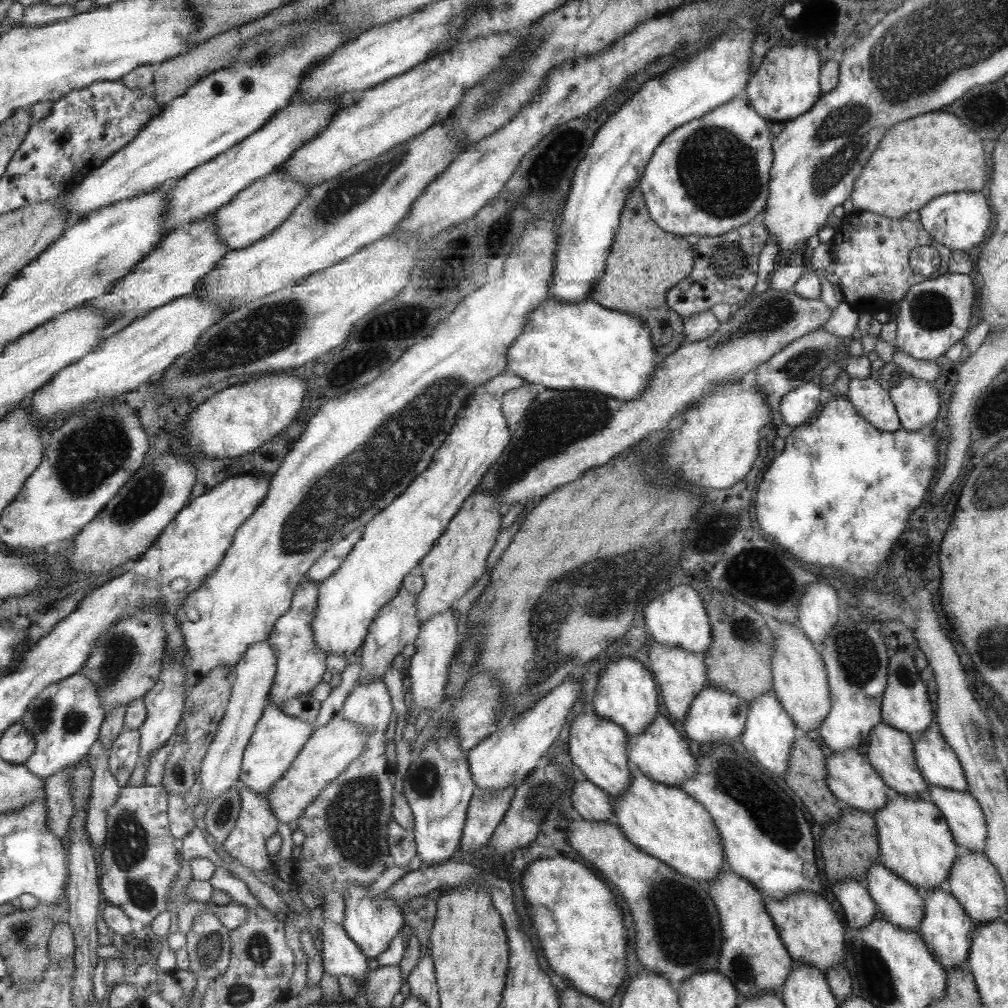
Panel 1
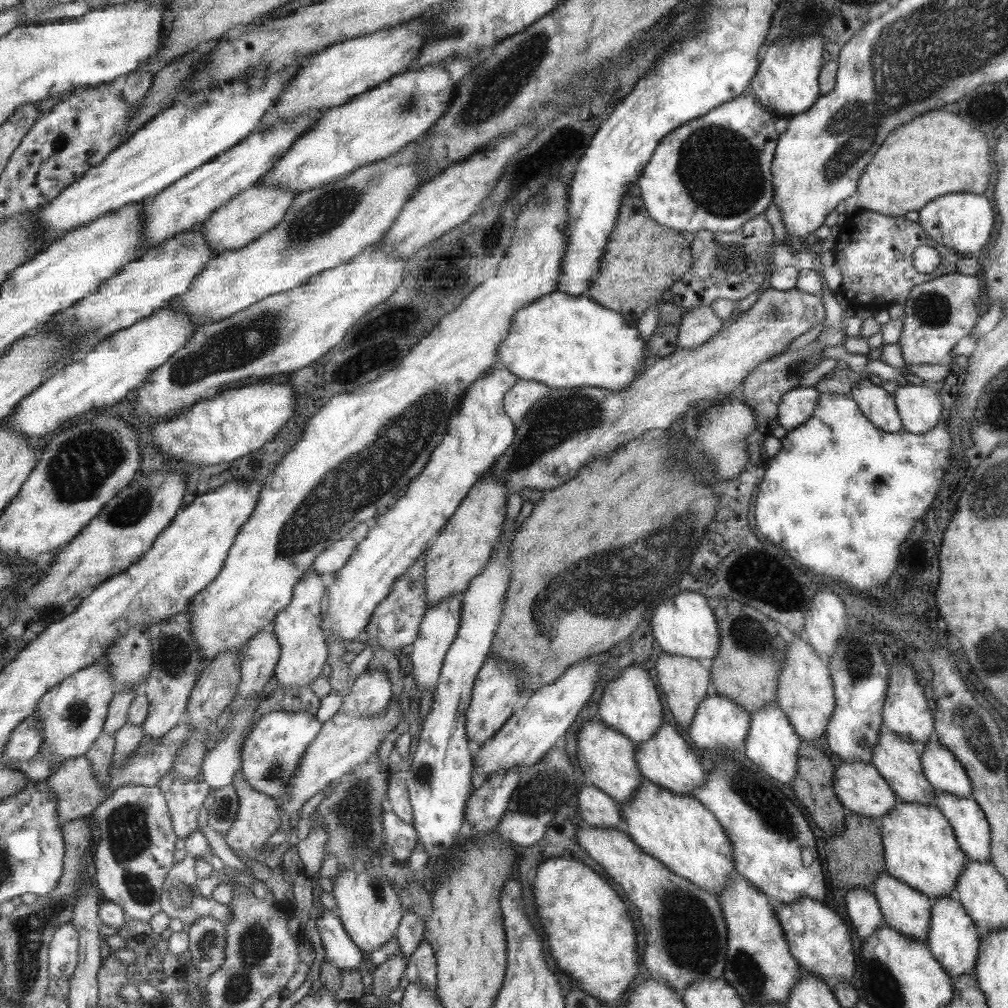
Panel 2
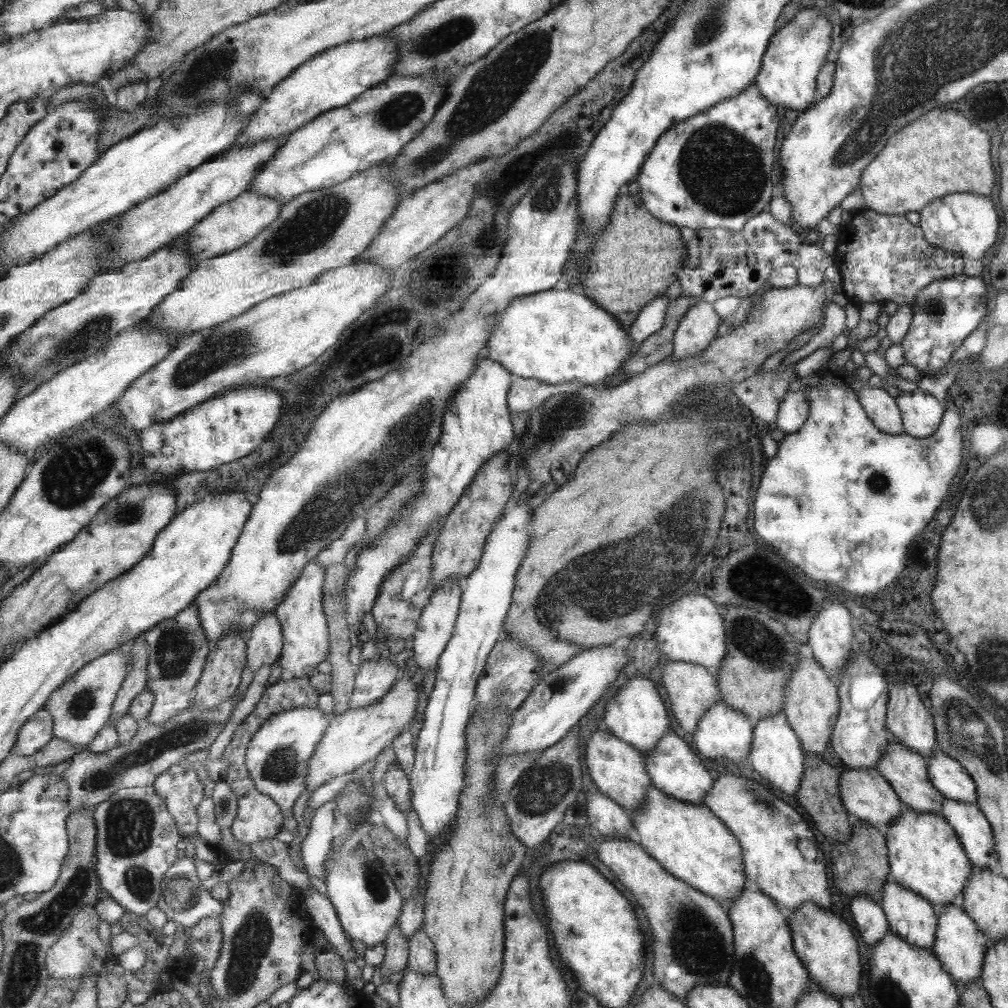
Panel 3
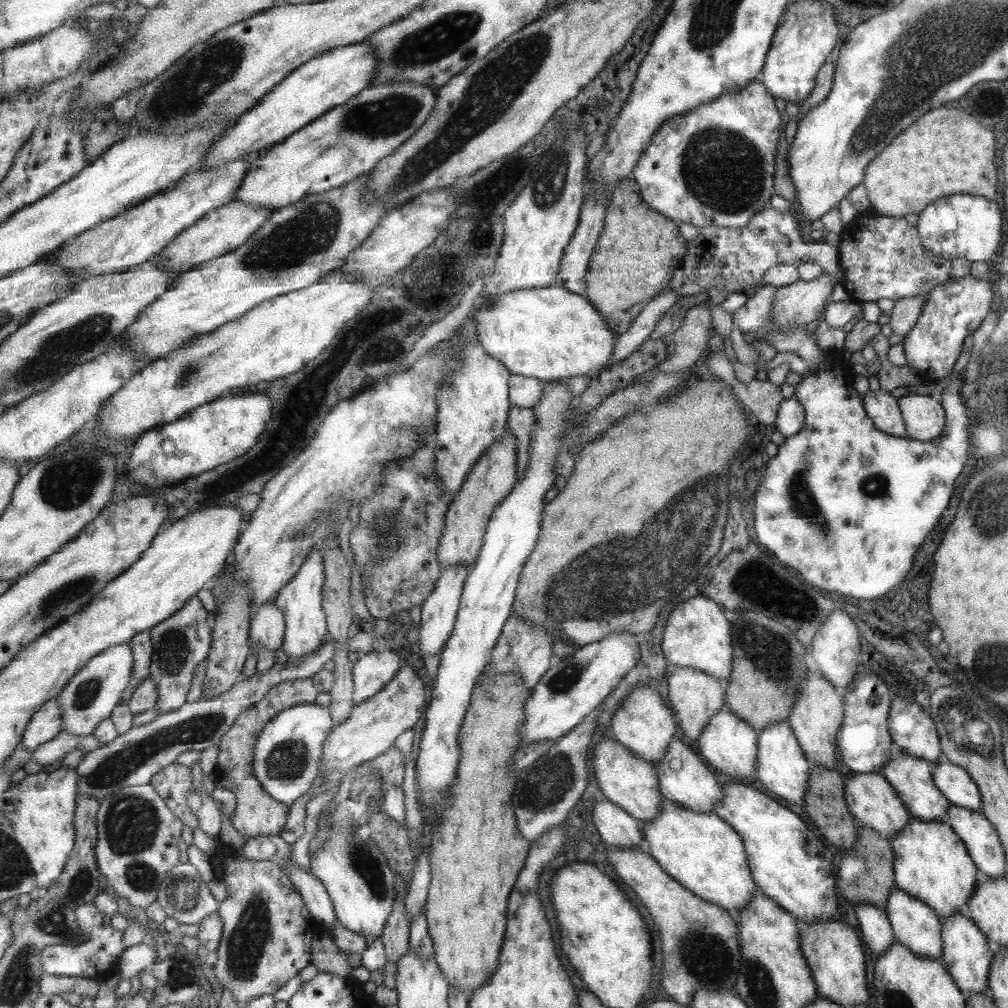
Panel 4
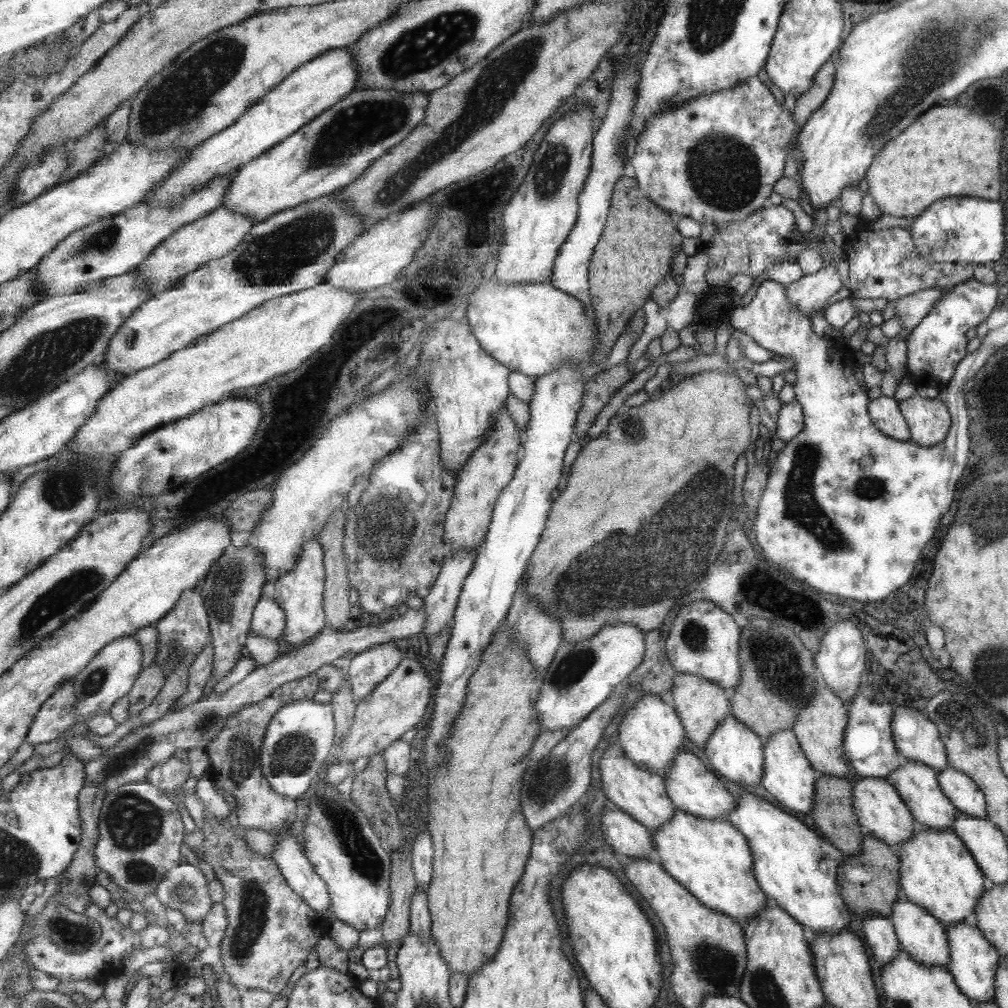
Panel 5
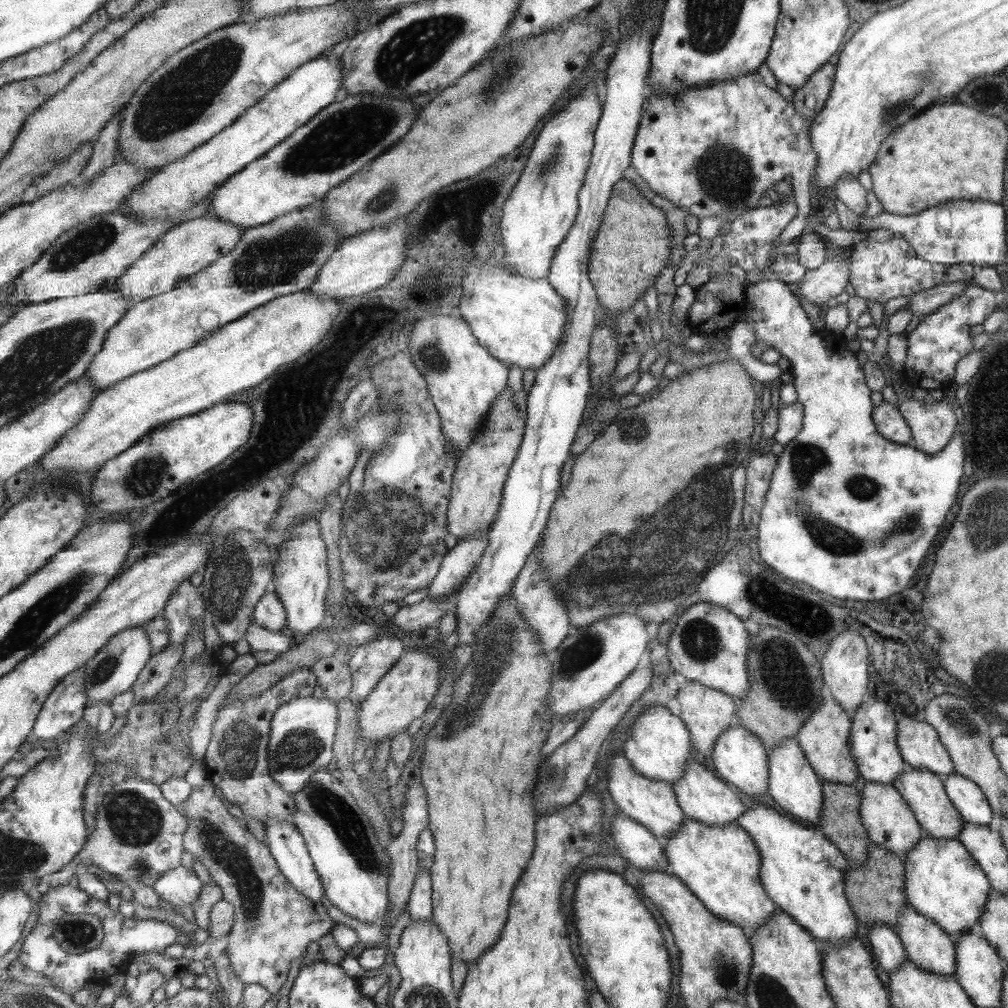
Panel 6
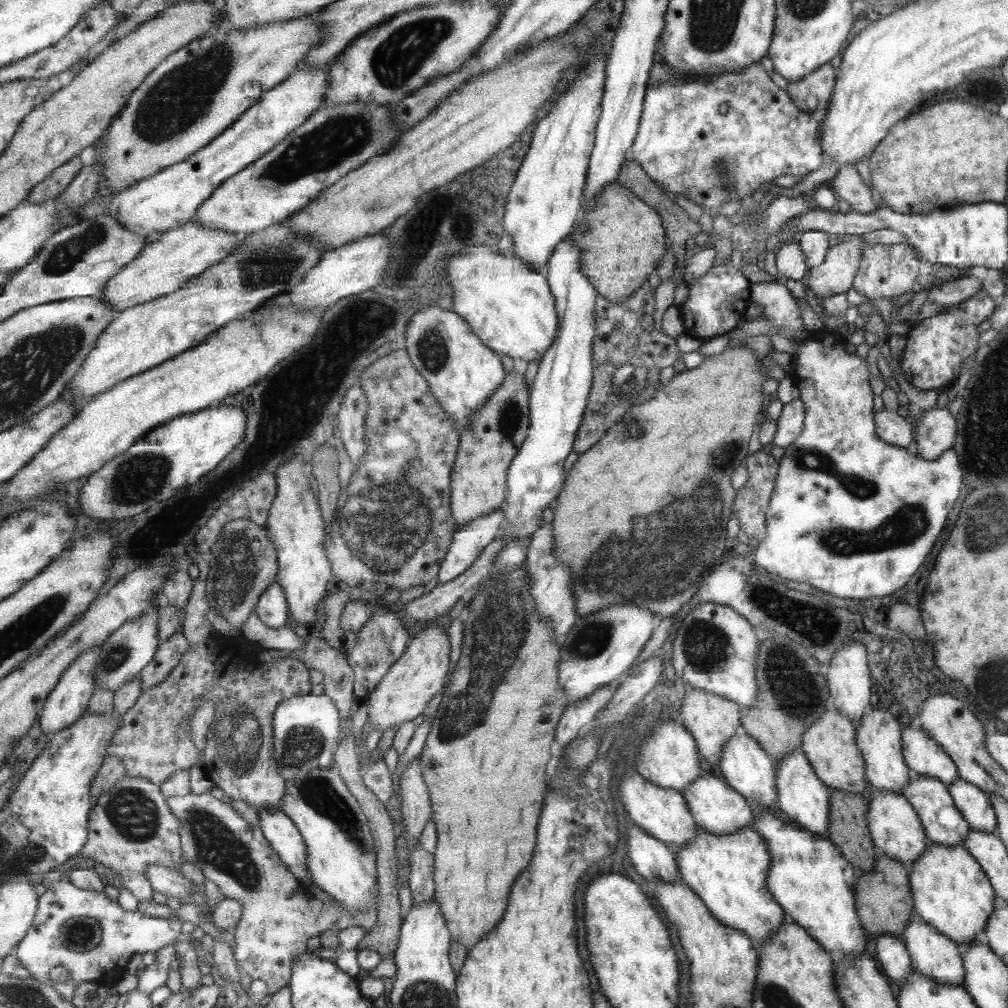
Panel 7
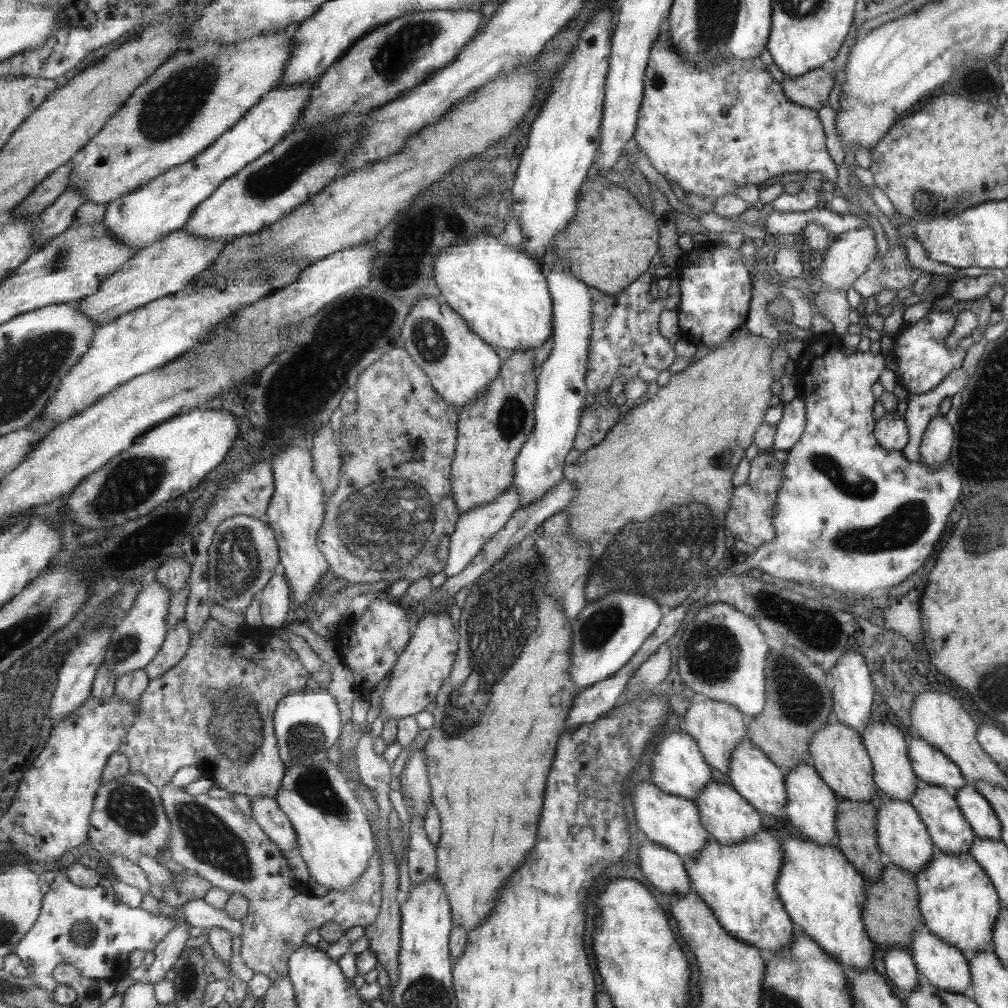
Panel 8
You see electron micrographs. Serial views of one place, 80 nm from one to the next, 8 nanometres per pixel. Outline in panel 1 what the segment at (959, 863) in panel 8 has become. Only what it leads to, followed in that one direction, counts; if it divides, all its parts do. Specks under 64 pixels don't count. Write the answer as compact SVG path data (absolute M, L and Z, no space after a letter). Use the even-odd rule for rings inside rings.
M894 793L883 808L871 814L879 834L878 864L891 869L921 892L940 888L960 853L940 809L927 799Z

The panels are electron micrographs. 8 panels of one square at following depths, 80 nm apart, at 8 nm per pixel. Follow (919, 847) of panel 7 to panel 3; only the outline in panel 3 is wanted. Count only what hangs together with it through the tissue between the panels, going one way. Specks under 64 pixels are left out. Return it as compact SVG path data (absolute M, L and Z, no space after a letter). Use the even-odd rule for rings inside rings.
M875 768L847 769L839 780L839 797L852 818L865 820L871 827L889 827L898 819L901 804L895 796L896 791Z

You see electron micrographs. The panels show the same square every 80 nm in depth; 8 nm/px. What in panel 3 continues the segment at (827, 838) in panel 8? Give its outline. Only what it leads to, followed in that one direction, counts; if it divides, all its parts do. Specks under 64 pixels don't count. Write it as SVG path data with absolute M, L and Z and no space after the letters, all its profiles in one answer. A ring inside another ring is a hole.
M782 713L766 717L755 724L753 730L752 751L748 755L751 768L778 792L781 791L787 796L796 796L804 774L804 752L787 718Z

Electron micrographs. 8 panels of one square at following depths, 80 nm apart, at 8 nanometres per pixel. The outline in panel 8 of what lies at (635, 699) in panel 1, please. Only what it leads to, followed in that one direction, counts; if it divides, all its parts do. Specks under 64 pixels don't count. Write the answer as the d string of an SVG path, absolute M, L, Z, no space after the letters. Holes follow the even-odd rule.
M683 730L659 736L651 758L651 784L664 792L672 793L673 796L696 800L698 794L704 790L704 786L711 782L711 770L707 763L703 762L704 756L701 756L700 748L697 748L698 745L695 742L696 740L685 734Z

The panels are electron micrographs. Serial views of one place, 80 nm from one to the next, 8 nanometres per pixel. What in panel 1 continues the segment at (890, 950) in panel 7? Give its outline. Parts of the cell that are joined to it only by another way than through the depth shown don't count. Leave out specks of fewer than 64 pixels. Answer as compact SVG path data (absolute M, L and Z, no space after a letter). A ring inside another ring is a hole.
M842 880L833 883L831 890L844 910L849 928L859 929L867 926L876 915L879 915L863 883Z

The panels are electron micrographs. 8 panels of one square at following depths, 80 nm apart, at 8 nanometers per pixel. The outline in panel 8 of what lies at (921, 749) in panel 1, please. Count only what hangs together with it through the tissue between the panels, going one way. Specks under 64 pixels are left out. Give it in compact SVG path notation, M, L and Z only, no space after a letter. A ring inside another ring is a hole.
M966 783L956 792L955 799L975 836L1000 840L1000 820L988 801L975 788Z

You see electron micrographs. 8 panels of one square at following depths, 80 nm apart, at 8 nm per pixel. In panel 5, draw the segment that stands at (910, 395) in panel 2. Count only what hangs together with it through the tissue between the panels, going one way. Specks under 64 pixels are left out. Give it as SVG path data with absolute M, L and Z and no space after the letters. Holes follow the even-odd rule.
M914 393L899 402L899 407L908 423L912 442L929 447L946 439L951 413L943 402L935 402L935 398L921 398Z

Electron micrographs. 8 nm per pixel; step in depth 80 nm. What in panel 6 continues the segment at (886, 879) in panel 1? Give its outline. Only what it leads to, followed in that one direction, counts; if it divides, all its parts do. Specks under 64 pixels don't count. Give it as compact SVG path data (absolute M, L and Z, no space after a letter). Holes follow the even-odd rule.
M910 905L902 910L895 926L897 936L900 938L907 959L917 968L933 974L953 975L955 974L955 941L943 929L939 928L932 920L921 916Z

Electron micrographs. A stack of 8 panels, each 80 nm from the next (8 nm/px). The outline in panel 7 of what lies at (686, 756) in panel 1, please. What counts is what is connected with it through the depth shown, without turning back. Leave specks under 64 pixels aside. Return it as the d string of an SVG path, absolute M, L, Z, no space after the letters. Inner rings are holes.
M705 773L699 775L681 794L687 801L689 812L695 818L696 827L705 832L725 836L747 829L754 820L754 814L751 814L743 796L739 796L735 789L731 790L729 786L723 786L719 778L707 776Z

